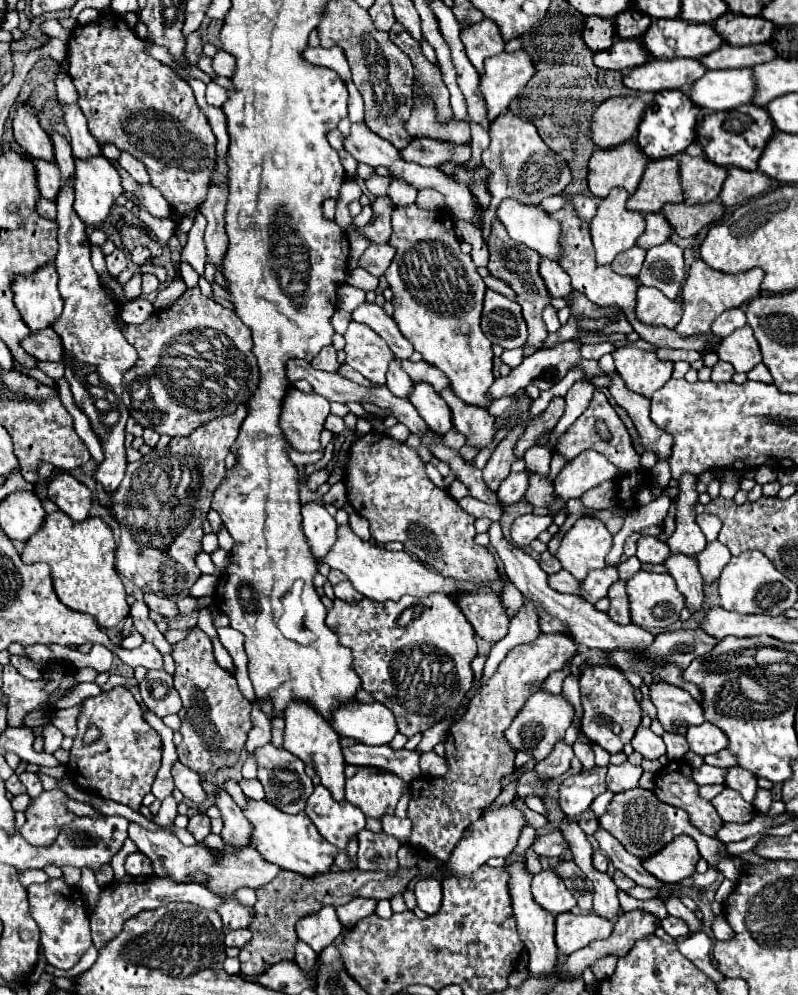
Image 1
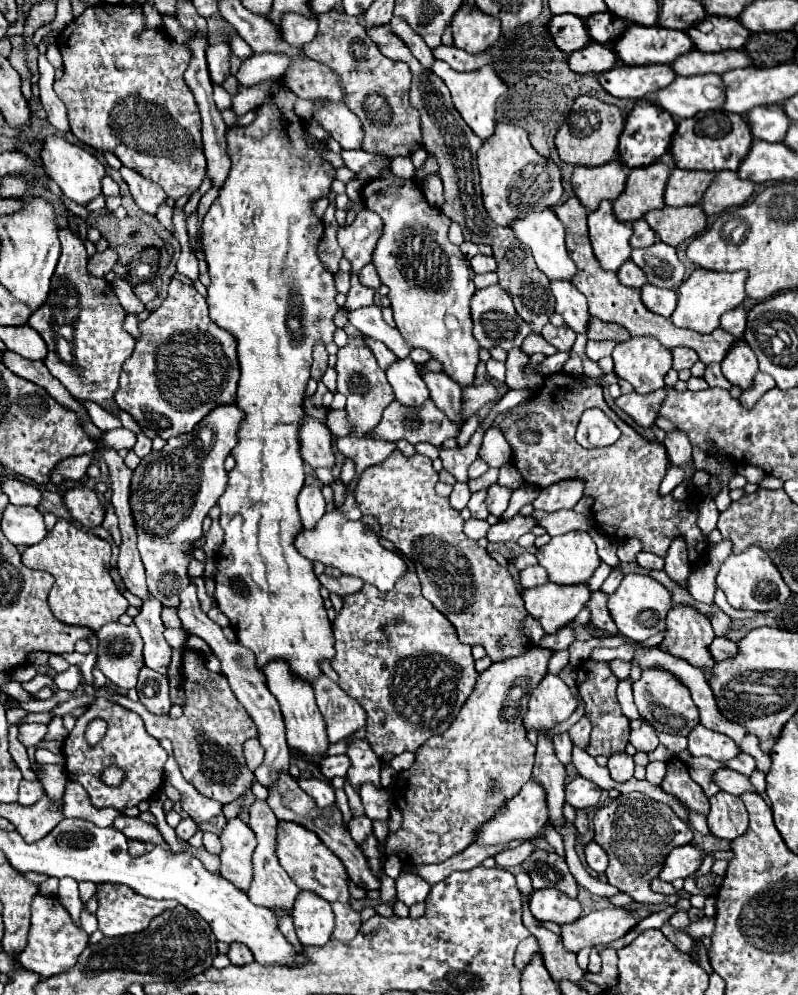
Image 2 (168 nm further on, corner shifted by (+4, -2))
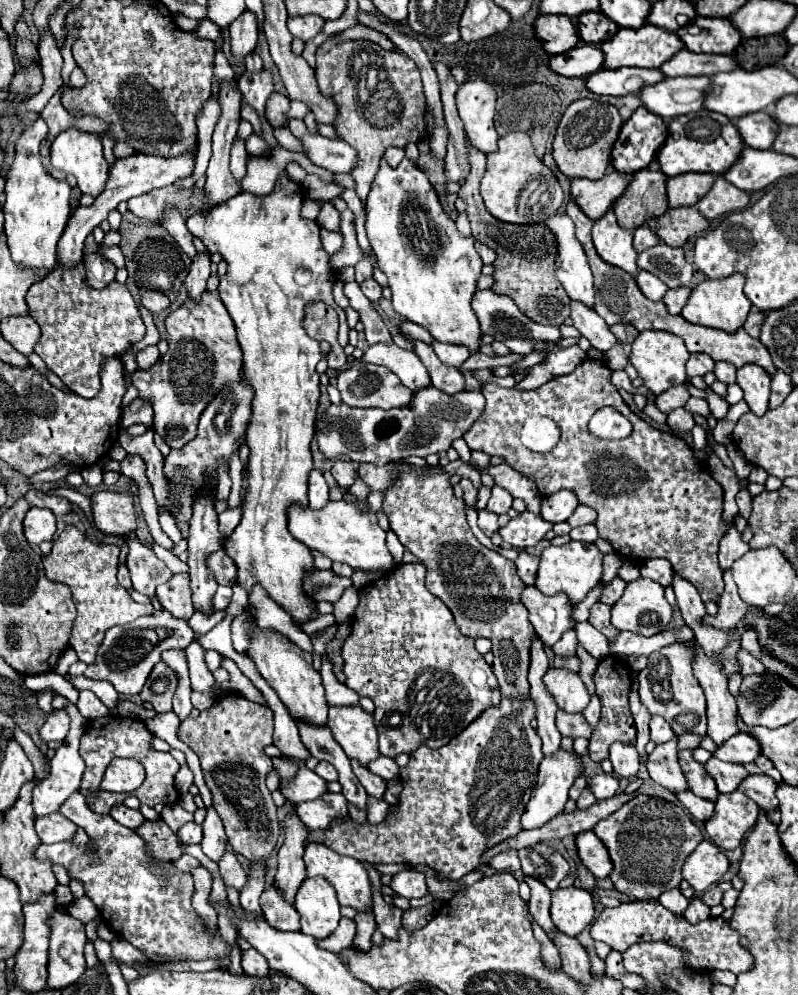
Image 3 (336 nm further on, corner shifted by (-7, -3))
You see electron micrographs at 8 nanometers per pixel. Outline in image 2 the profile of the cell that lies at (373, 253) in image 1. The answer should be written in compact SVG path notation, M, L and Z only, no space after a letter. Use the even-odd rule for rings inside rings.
M368 263L360 273L358 273L358 277L360 277L360 283L362 285L368 285L368 287L372 287L372 289L378 289L382 283L380 283L380 277L378 277L378 273L376 273L376 267L372 265L372 263Z

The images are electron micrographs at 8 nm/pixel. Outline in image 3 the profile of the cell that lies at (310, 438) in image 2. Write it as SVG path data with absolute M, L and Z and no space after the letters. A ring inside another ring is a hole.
M337 460L331 468L333 472L333 478L335 482L343 488L343 490L349 490L349 486L359 478L359 472L353 468L353 464L349 460Z

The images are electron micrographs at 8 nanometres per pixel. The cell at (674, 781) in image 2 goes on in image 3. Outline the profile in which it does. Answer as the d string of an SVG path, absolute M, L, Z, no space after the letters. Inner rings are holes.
M681 750L679 752L679 764L685 772L685 778L689 782L689 790L701 798L715 800L719 796L713 778L705 772L703 764L693 758L693 750Z

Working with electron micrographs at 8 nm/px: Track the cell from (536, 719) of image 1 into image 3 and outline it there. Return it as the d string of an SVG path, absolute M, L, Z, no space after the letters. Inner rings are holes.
M549 668L545 674L545 684L557 700L557 706L565 712L583 712L589 704L589 692L577 672L565 668Z

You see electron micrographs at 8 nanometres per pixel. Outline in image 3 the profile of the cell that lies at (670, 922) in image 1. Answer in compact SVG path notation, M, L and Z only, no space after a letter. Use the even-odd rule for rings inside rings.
M693 898L693 900L689 902L689 906L687 906L687 910L683 912L683 916L685 916L691 924L697 924L697 922L709 918L711 914L709 914L709 906L707 906L703 900Z

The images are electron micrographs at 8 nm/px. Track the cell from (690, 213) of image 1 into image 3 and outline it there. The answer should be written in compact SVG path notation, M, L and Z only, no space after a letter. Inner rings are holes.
M693 206L667 210L659 218L647 220L647 226L669 246L683 246L689 236L701 234L709 228L707 218Z

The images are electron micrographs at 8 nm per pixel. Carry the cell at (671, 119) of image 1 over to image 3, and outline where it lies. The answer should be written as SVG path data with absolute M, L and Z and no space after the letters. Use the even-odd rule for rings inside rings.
M643 106L637 108L621 126L621 132L613 144L611 166L623 174L635 174L637 170L647 168L661 148L661 142L665 142L665 136L665 122Z

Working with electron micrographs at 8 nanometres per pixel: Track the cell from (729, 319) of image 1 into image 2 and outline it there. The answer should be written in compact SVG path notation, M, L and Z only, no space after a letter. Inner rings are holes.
M738 307L734 311L728 311L720 319L720 327L724 331L736 335L736 337L742 337L744 335L744 329L746 329L746 311L742 307Z

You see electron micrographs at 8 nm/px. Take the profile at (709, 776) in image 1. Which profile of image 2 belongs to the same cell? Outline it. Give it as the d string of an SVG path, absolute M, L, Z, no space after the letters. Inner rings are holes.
M718 769L714 773L714 783L726 791L726 793L732 793L732 795L742 795L746 791L754 791L754 787L750 785L748 777L738 773L738 771L732 771L732 769Z

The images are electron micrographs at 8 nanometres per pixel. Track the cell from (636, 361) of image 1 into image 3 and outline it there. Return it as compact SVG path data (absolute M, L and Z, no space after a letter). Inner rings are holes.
M645 330L637 336L637 340L631 346L631 354L629 354L629 362L635 366L637 374L643 378L645 386L653 392L653 394L661 394L673 386L679 386L687 380L685 376L685 362L689 360L689 352L683 344L683 340L675 334L663 332L663 330Z

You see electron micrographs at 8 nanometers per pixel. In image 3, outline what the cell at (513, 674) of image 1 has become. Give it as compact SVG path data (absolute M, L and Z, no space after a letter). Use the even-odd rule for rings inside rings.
M503 698L499 706L483 712L483 716L469 724L449 744L435 750L421 746L409 754L407 766L399 768L399 776L403 780L399 802L395 806L395 812L385 816L381 824L355 824L351 818L333 820L331 828L327 830L309 830L305 844L323 842L339 854L353 856L369 864L429 866L437 872L439 878L447 878L453 882L463 878L465 874L481 866L483 846L493 848L493 844L501 844L501 840L509 840L509 836L517 836L517 832L523 830L521 812L525 812L525 804L531 798L533 786L537 782L537 768L543 758L541 738L531 728L533 718L533 700Z

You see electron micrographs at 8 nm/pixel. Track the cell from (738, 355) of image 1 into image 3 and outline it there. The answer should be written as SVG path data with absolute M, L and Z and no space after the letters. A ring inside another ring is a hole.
M747 364L737 370L737 384L745 392L743 400L747 402L749 410L757 416L763 416L767 412L769 402L769 374L755 364Z

